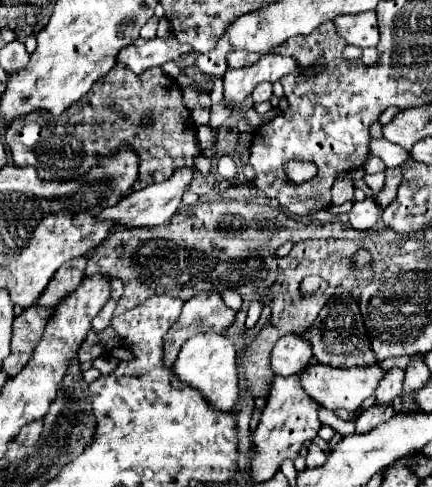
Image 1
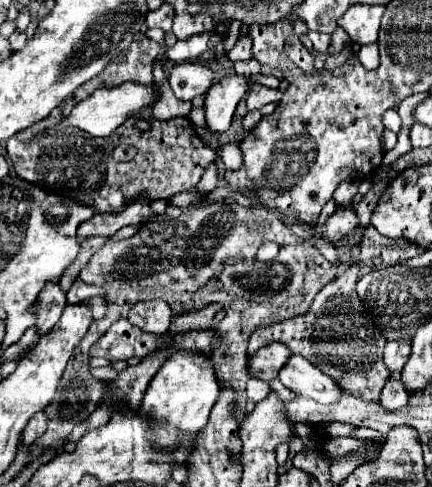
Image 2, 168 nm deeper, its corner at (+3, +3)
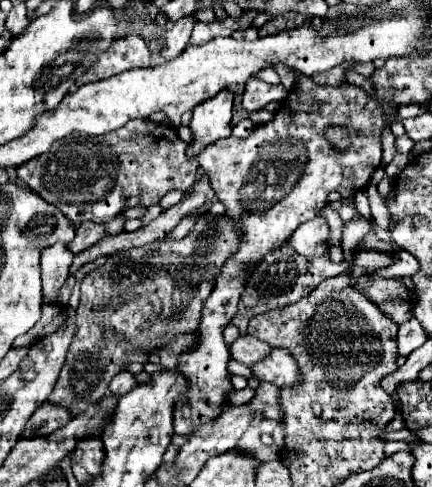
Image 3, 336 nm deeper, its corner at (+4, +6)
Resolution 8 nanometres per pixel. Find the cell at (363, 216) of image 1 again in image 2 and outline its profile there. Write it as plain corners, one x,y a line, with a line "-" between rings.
336,209
324,225
316,225
314,231
328,243
338,243
342,241
346,235
350,235
358,225
358,217
356,211
352,209

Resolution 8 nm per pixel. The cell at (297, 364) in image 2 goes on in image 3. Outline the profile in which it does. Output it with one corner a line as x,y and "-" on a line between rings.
273,348
269,358
257,362
251,370
259,382
271,382
279,388
301,384
301,372
297,360
285,348

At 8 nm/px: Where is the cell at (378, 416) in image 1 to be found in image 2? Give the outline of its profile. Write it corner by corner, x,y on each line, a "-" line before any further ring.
388,381
380,393
380,405
386,409
400,409
408,403
408,391
402,381

